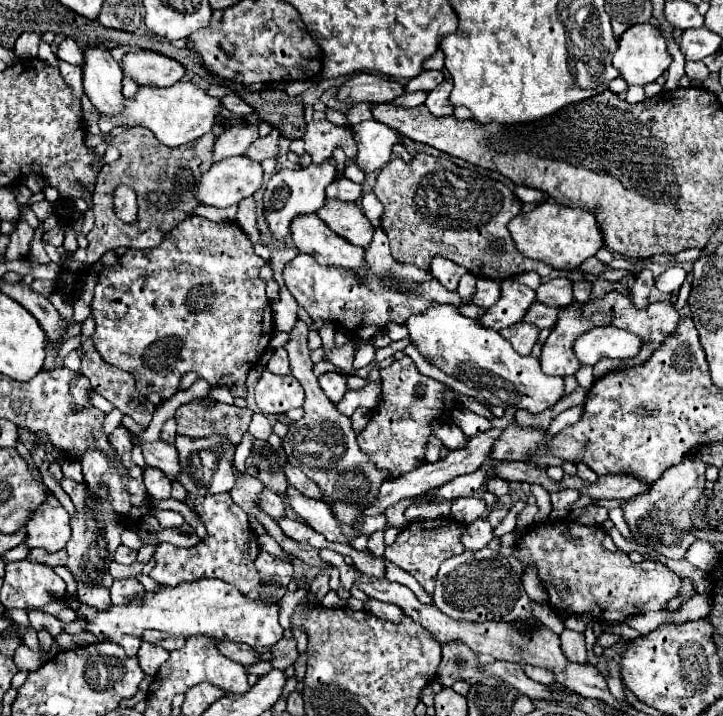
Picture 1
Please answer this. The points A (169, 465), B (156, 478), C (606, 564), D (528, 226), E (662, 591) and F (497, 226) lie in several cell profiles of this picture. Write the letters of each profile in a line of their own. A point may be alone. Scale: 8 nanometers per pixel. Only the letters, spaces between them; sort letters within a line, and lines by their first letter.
A
B
C E
D
F

